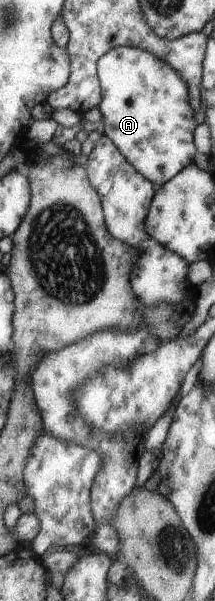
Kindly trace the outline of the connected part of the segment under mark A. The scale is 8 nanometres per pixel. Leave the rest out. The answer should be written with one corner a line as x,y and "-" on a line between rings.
117,46
107,53
99,61
98,73
103,89
103,99
98,105
102,115
101,131
116,144
117,149
145,178
162,186
182,169
194,163
194,155
198,151
193,145
193,130
198,124
191,113
188,84
180,73
148,50
129,46

